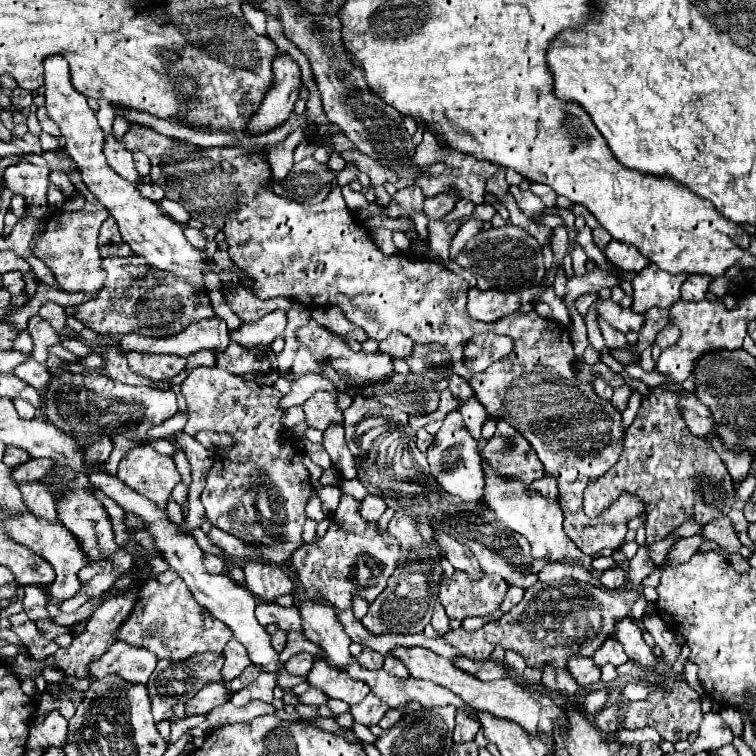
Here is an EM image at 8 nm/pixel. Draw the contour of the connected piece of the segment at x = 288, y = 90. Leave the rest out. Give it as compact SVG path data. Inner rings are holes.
M279 53L273 61L273 83L271 91L265 95L259 111L251 117L251 131L245 135L267 133L287 121L293 111L295 101L299 99L301 89L301 69L289 53Z

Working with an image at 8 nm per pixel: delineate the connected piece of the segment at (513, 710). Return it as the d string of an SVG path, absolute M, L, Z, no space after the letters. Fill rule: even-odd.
M395 647L395 649L389 651L389 655L399 659L409 669L413 679L433 681L433 683L457 693L463 701L471 703L471 707L475 707L479 711L489 711L491 715L497 715L497 717L513 721L513 723L519 723L519 727L523 727L531 735L541 735L543 733L549 739L553 739L553 727L563 727L567 723L565 711L559 705L555 705L549 695L529 691L527 687L517 685L513 679L499 679L499 681L481 683L473 675L467 675L465 671L459 671L449 659L429 651L425 647Z

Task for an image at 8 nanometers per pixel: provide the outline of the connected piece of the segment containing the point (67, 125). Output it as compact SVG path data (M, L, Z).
M49 55L43 61L45 69L45 107L47 115L59 125L61 133L65 135L65 149L71 155L71 159L77 163L83 183L89 187L93 195L97 195L99 203L105 205L107 213L117 221L117 227L121 231L121 237L125 243L129 243L131 251L141 257L149 267L155 267L159 271L171 273L177 281L191 283L191 285L203 285L203 277L209 271L217 271L215 263L205 259L205 253L201 249L195 249L183 235L183 227L175 223L171 217L163 215L157 207L157 203L141 197L137 187L133 183L127 183L123 177L119 177L107 163L103 155L103 129L97 123L95 113L87 105L87 99L75 91L71 83L69 63L63 55Z

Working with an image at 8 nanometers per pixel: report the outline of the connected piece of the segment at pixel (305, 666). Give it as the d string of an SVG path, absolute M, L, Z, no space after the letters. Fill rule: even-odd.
M299 653L299 655L293 655L293 657L285 663L285 669L287 669L291 675L305 677L307 671L311 669L311 665L313 665L313 655L309 655L309 653Z

